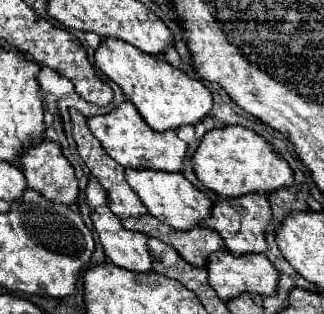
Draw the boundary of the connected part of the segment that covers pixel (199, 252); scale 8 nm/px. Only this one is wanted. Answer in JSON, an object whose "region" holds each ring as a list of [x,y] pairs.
{"region":[[[149,214],[145,218],[137,218],[137,220],[127,218],[127,220],[123,220],[123,226],[127,230],[143,232],[151,238],[163,240],[165,244],[173,246],[191,266],[207,266],[211,254],[215,254],[219,250],[227,250],[223,238],[215,230],[203,228],[203,226],[197,226],[195,230],[179,232]]]}

